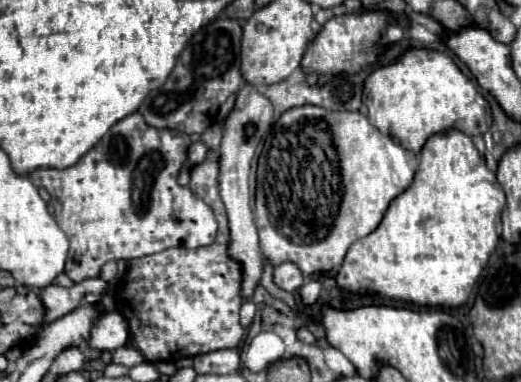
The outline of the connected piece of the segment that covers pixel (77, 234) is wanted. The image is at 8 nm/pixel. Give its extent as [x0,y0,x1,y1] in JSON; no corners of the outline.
[30,112,218,282]

